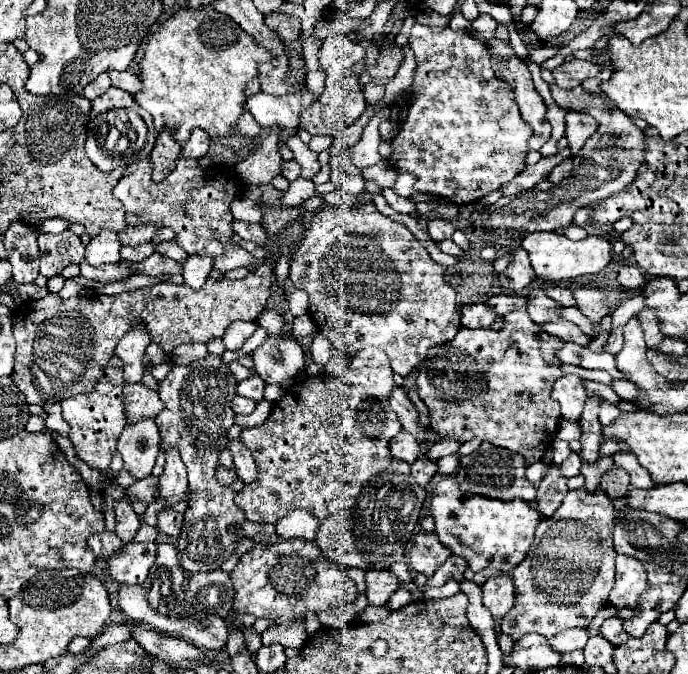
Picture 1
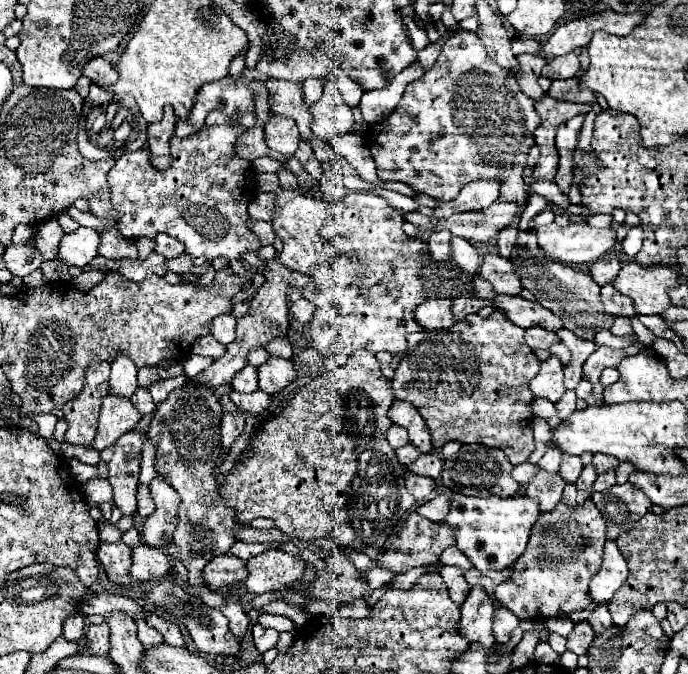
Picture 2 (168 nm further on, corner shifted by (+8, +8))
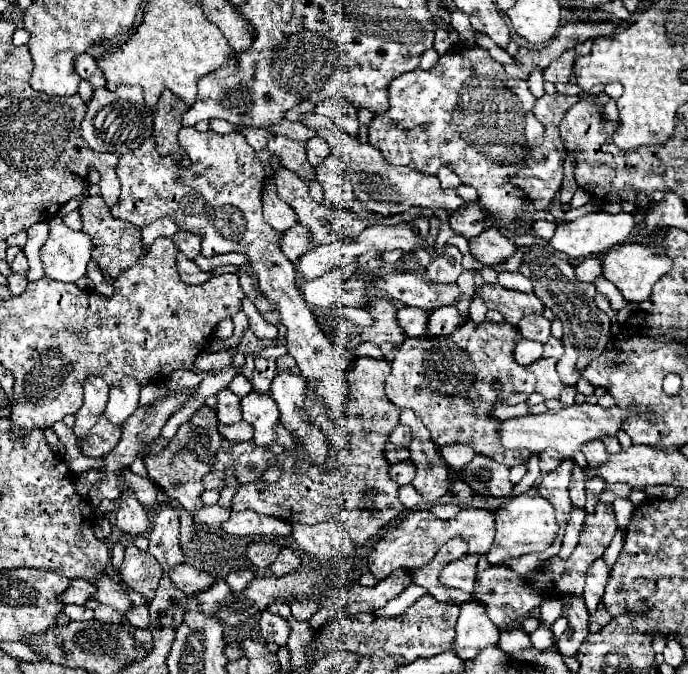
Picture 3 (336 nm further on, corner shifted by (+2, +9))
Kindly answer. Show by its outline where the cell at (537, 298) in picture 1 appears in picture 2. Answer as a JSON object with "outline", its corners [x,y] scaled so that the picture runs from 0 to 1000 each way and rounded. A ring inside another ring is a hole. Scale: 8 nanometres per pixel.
{"outline":[[[721,374],[703,377],[703,386],[698,392],[698,404],[701,412],[706,412],[709,418],[715,418],[718,430],[727,436],[741,436],[750,439],[759,430],[759,421],[753,415],[753,409],[744,407],[744,390],[740,384],[734,384]]]}

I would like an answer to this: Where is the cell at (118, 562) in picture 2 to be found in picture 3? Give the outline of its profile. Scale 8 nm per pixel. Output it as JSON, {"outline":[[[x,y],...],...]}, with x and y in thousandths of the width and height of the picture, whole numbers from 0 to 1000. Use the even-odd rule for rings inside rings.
{"outline":[[[186,809],[172,853],[177,865],[186,868],[186,874],[206,880],[218,892],[235,859],[235,841],[215,818],[203,818],[195,809]]]}

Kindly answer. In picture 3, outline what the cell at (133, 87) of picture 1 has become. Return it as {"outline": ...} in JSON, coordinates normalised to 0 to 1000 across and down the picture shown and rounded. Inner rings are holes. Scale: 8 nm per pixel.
{"outline":[[[125,79],[116,82],[116,85],[110,85],[108,102],[110,102],[110,108],[113,108],[119,117],[131,120],[137,129],[151,129],[151,126],[154,126],[154,114],[151,114],[151,108],[148,108],[148,102],[142,99],[142,93],[140,93],[137,85],[131,85],[131,82],[125,82]]]}

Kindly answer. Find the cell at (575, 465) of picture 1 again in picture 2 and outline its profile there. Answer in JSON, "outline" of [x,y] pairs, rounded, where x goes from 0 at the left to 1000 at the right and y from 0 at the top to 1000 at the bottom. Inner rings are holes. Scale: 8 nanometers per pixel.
{"outline":[[[797,665],[794,674],[785,680],[782,691],[794,700],[811,700],[811,691],[814,691],[814,682],[817,682],[817,671],[811,665]]]}

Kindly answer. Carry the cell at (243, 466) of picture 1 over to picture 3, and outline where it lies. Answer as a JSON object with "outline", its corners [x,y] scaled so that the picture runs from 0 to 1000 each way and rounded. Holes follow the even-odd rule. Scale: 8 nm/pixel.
{"outline":[[[323,577],[317,586],[317,601],[314,601],[314,613],[317,613],[317,625],[323,631],[340,631],[346,625],[352,625],[352,607],[349,607],[349,589],[343,589],[337,580]]]}

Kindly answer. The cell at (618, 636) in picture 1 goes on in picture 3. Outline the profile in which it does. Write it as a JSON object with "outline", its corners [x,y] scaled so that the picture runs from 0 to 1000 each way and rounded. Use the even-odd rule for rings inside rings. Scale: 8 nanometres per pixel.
{"outline":[[[872,895],[872,901],[869,901],[869,907],[863,909],[863,912],[858,912],[858,939],[866,939],[866,936],[872,936],[875,930],[881,930],[884,924],[887,924],[887,912],[884,912],[884,904]]]}

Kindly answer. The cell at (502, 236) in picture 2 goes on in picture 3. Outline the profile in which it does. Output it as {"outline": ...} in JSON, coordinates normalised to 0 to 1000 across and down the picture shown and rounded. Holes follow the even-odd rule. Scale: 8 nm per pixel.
{"outline":[[[666,67],[660,76],[642,82],[631,102],[602,102],[567,123],[567,162],[538,180],[538,215],[547,218],[567,245],[590,245],[616,260],[634,260],[640,245],[654,245],[674,274],[695,283],[718,334],[738,340],[773,301],[767,286],[741,272],[741,266],[765,248],[770,224],[791,206],[791,185],[773,168],[776,153],[779,144],[770,138],[765,120],[738,114],[733,99],[718,91],[703,70]]]}

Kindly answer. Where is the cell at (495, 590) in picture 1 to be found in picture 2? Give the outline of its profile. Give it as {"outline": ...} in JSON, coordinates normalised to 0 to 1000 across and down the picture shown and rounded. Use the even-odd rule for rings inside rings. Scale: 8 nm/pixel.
{"outline":[[[686,872],[674,896],[669,899],[669,932],[666,938],[686,955],[701,955],[701,961],[712,961],[718,955],[715,938],[715,911],[718,899],[715,890],[701,878],[701,872]]]}

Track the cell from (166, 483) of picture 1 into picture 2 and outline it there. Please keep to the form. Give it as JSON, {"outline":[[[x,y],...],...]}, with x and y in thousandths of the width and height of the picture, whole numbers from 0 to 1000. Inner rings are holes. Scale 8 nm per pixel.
{"outline":[[[227,706],[218,715],[218,736],[227,748],[227,757],[206,777],[206,804],[215,810],[244,810],[250,807],[250,792],[259,777],[259,748],[262,736],[241,718],[235,706]]]}

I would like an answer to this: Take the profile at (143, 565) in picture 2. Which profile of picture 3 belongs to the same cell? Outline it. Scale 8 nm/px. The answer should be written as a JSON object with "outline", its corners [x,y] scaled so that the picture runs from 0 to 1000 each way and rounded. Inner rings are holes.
{"outline":[[[265,835],[265,838],[250,841],[250,847],[244,847],[244,856],[270,883],[297,877],[297,874],[302,874],[314,862],[314,853],[305,853],[299,847],[291,847],[285,841],[273,838],[273,835]]]}

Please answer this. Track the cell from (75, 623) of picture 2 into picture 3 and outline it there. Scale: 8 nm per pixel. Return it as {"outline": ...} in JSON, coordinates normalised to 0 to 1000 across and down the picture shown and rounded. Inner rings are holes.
{"outline":[[[96,898],[93,909],[99,912],[102,921],[128,921],[137,915],[137,907],[131,901],[110,901],[110,898]]]}

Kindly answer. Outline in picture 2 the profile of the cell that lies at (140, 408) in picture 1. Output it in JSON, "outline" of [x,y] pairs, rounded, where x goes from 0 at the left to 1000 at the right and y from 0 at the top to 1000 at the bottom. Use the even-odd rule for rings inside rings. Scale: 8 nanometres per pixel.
{"outline":[[[157,585],[148,596],[148,608],[142,617],[142,641],[137,647],[134,665],[148,671],[151,665],[163,662],[166,653],[172,653],[172,647],[195,638],[203,620],[206,617],[186,591]]]}

